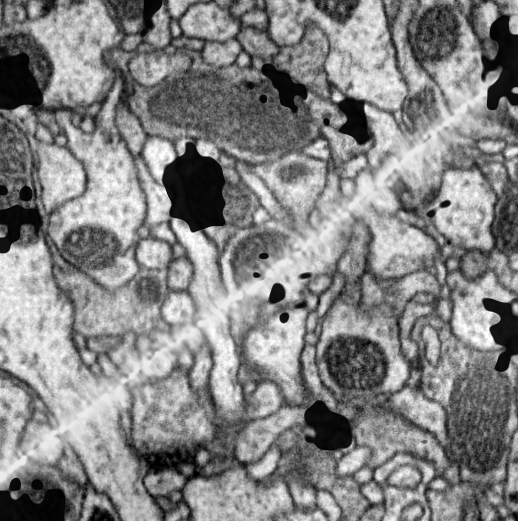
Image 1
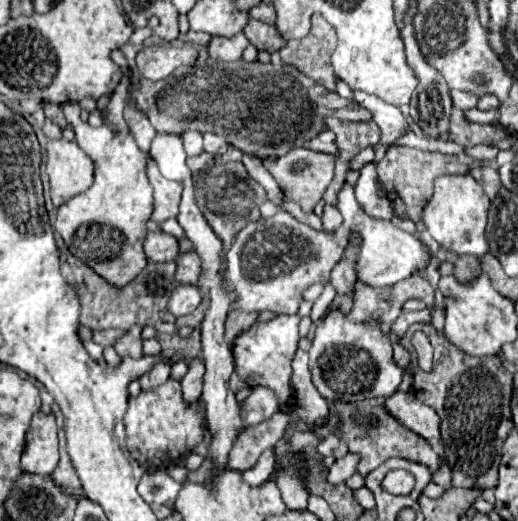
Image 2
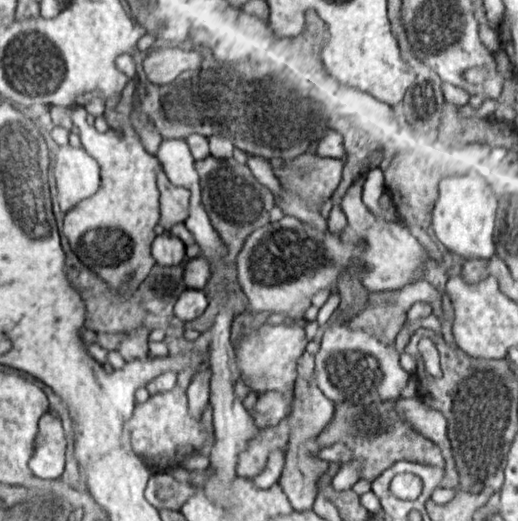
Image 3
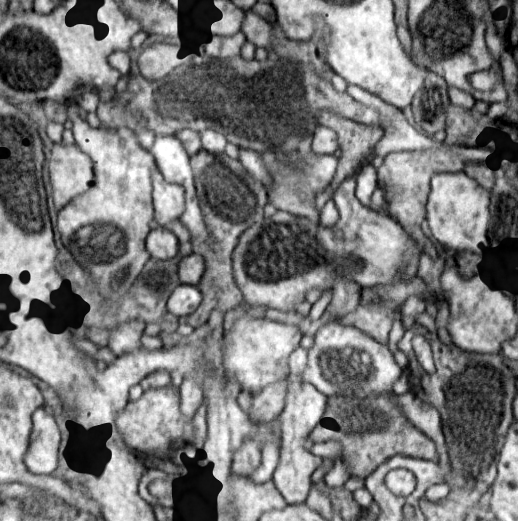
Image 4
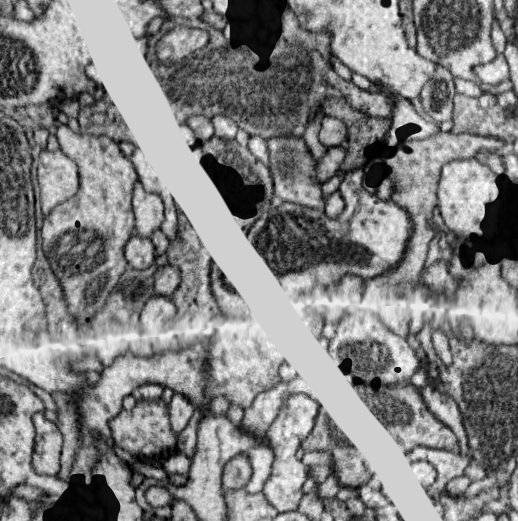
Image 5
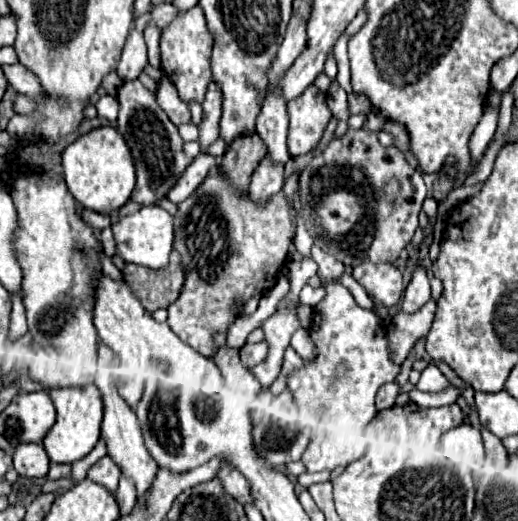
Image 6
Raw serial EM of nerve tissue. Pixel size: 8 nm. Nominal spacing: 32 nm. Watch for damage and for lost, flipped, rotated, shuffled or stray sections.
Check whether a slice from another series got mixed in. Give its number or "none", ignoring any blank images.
6

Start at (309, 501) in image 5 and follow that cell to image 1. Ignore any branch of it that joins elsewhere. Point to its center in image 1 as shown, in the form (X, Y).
(325, 501)

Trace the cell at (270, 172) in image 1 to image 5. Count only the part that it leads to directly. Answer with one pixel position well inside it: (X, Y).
(327, 167)

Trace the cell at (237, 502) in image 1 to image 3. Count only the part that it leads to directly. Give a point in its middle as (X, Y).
(251, 508)

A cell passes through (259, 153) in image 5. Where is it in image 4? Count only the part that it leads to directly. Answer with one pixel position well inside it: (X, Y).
(254, 162)

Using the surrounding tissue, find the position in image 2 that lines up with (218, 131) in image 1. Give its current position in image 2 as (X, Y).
(225, 125)

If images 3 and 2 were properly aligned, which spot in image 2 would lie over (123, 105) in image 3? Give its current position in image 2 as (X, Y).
(116, 101)

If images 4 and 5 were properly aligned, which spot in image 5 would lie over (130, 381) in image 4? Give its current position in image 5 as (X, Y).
(123, 390)

